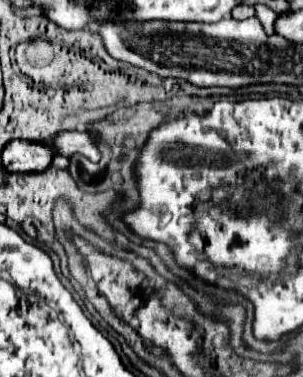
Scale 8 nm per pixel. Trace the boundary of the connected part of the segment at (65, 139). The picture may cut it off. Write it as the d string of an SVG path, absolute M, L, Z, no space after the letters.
M62 131L58 135L54 135L48 145L56 145L56 155L64 155L70 157L72 153L82 153L84 157L88 157L90 161L98 161L100 153L96 149L96 139L92 135L88 135L86 131Z

